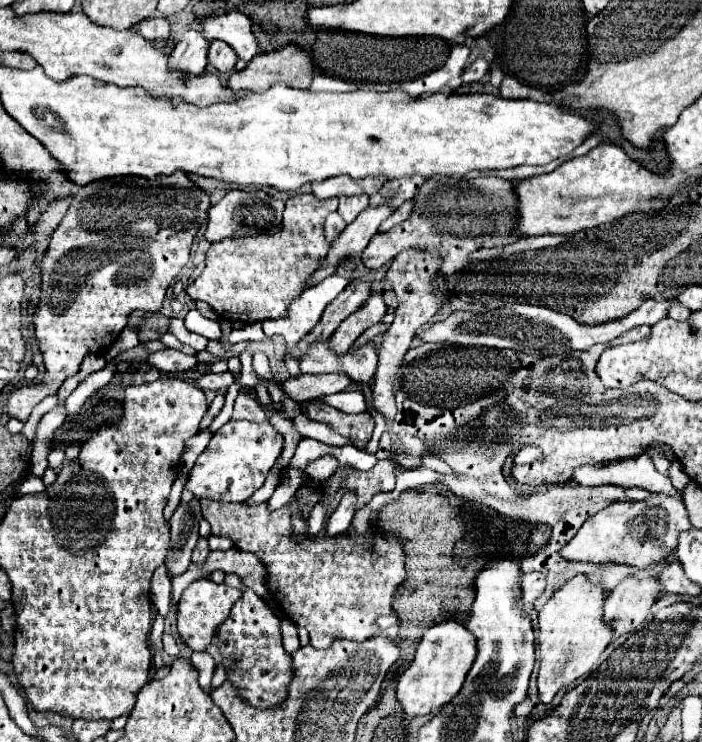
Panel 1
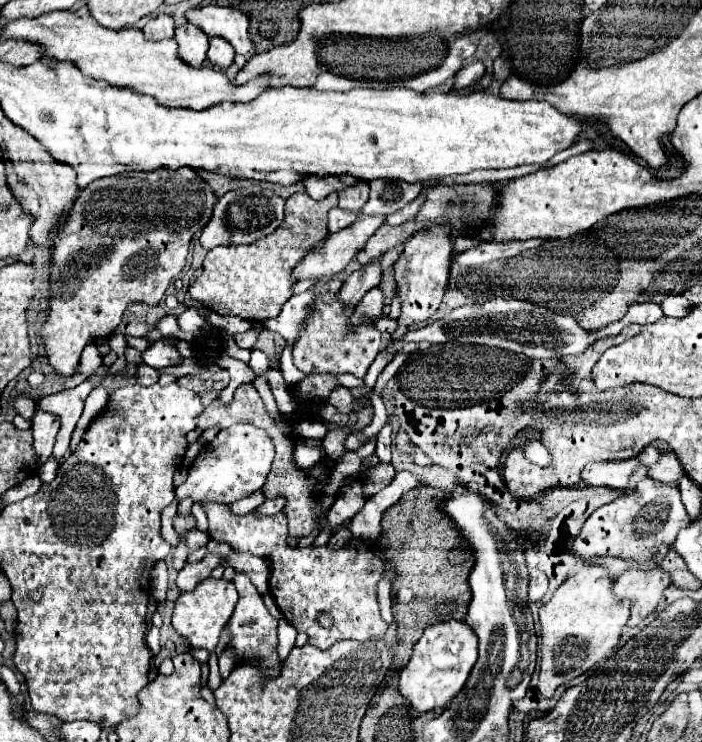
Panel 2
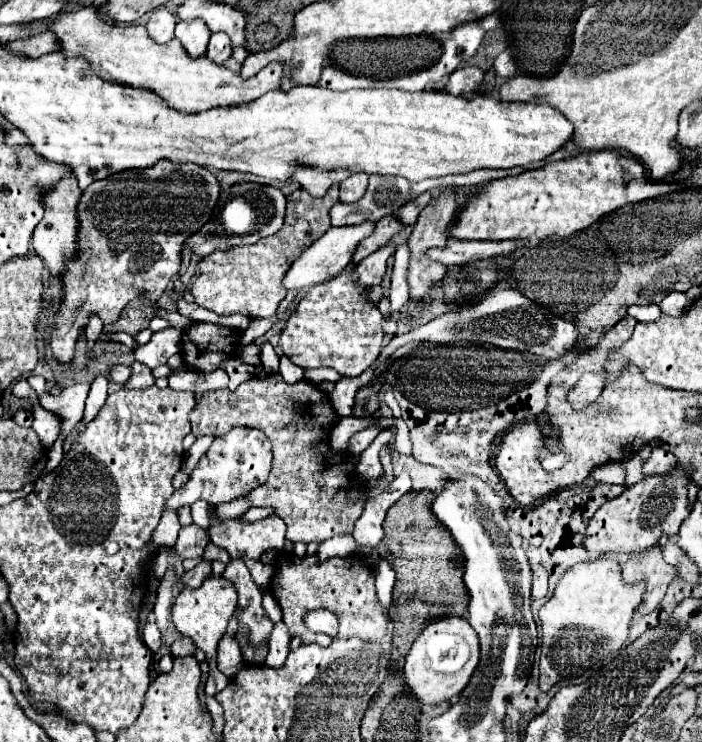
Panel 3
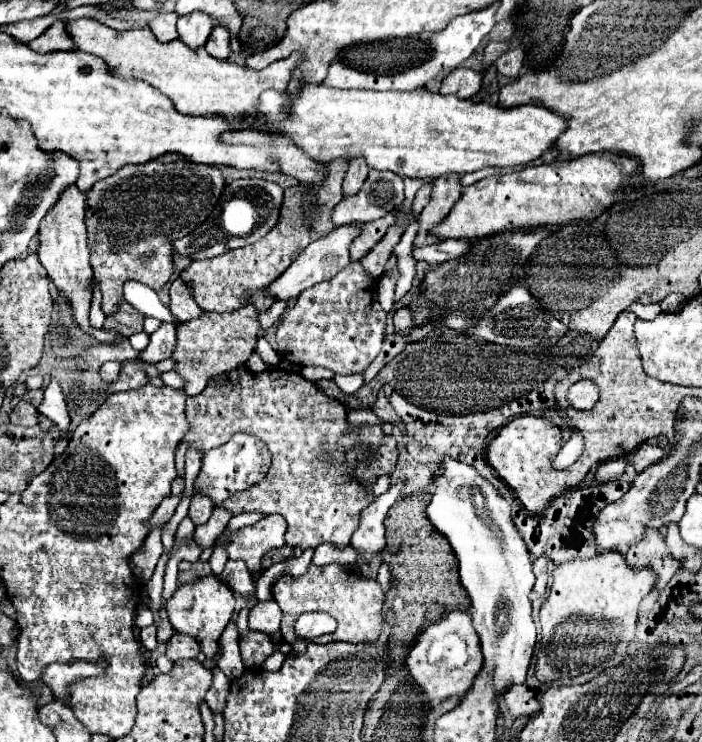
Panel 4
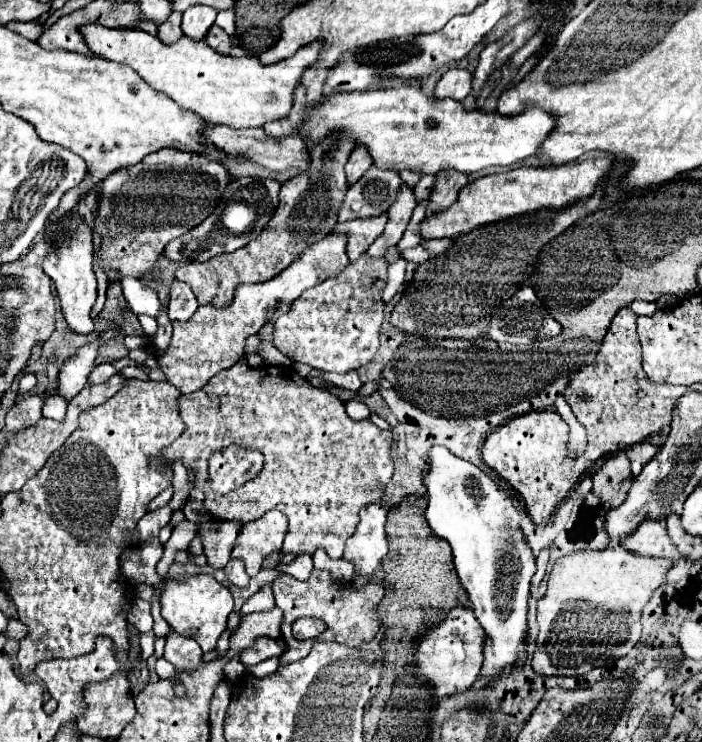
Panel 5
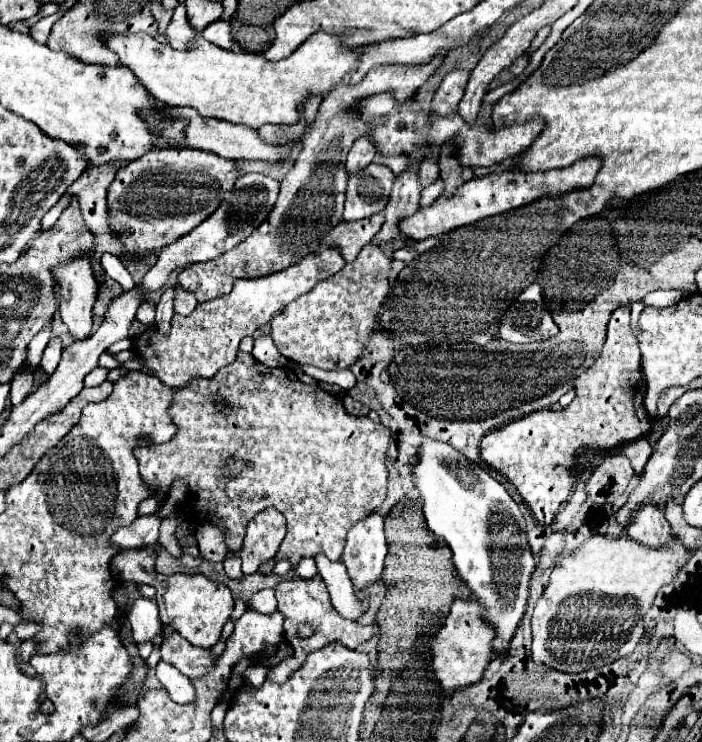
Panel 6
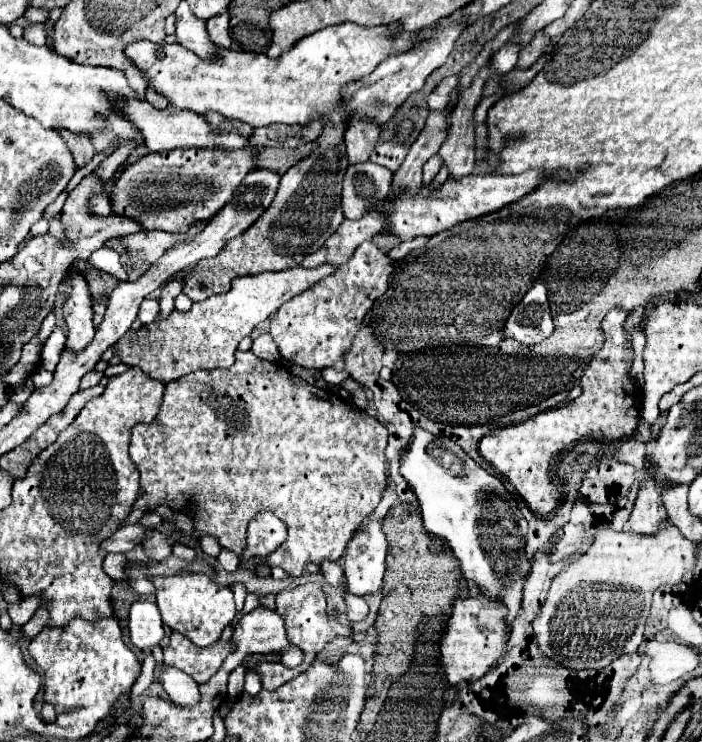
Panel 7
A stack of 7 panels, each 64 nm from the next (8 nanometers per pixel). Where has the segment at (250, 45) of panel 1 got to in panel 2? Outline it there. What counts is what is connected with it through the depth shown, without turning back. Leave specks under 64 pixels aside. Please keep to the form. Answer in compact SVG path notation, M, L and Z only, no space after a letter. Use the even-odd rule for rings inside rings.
M192 6L186 20L204 28L208 36L224 36L238 54L252 56L254 46L248 38L248 16L228 6Z

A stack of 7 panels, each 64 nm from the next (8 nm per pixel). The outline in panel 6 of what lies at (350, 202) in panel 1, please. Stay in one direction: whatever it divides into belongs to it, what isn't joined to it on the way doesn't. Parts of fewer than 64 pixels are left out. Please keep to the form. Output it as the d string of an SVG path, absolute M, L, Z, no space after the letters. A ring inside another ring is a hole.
M364 134L364 136L356 138L354 144L352 144L352 148L350 148L350 152L348 152L346 170L354 172L358 168L368 166L374 160L374 154L376 154L376 146L372 144L372 136Z

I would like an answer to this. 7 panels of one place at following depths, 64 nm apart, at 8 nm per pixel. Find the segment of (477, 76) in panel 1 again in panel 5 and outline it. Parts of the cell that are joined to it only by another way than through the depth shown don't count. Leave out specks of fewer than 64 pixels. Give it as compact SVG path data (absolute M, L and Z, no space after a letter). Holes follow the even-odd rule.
M452 68L440 78L440 82L438 82L436 90L434 90L434 96L438 100L452 98L452 100L460 100L462 102L468 96L470 88L472 88L472 74L468 70Z

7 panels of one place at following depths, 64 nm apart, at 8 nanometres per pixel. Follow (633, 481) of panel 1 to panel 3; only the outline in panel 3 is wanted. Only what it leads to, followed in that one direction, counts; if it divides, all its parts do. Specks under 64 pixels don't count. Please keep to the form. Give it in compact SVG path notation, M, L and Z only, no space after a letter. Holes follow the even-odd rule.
M614 462L614 464L604 464L600 468L594 468L592 470L592 476L598 480L598 482L606 482L606 484L624 484L624 466L620 462Z

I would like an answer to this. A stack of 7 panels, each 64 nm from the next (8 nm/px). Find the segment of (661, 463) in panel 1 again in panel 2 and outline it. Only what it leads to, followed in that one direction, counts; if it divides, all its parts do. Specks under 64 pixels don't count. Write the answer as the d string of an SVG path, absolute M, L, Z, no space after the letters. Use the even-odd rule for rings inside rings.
M649 445L638 455L638 458L645 466L649 467L658 460L658 456L660 456L660 451L652 445Z

